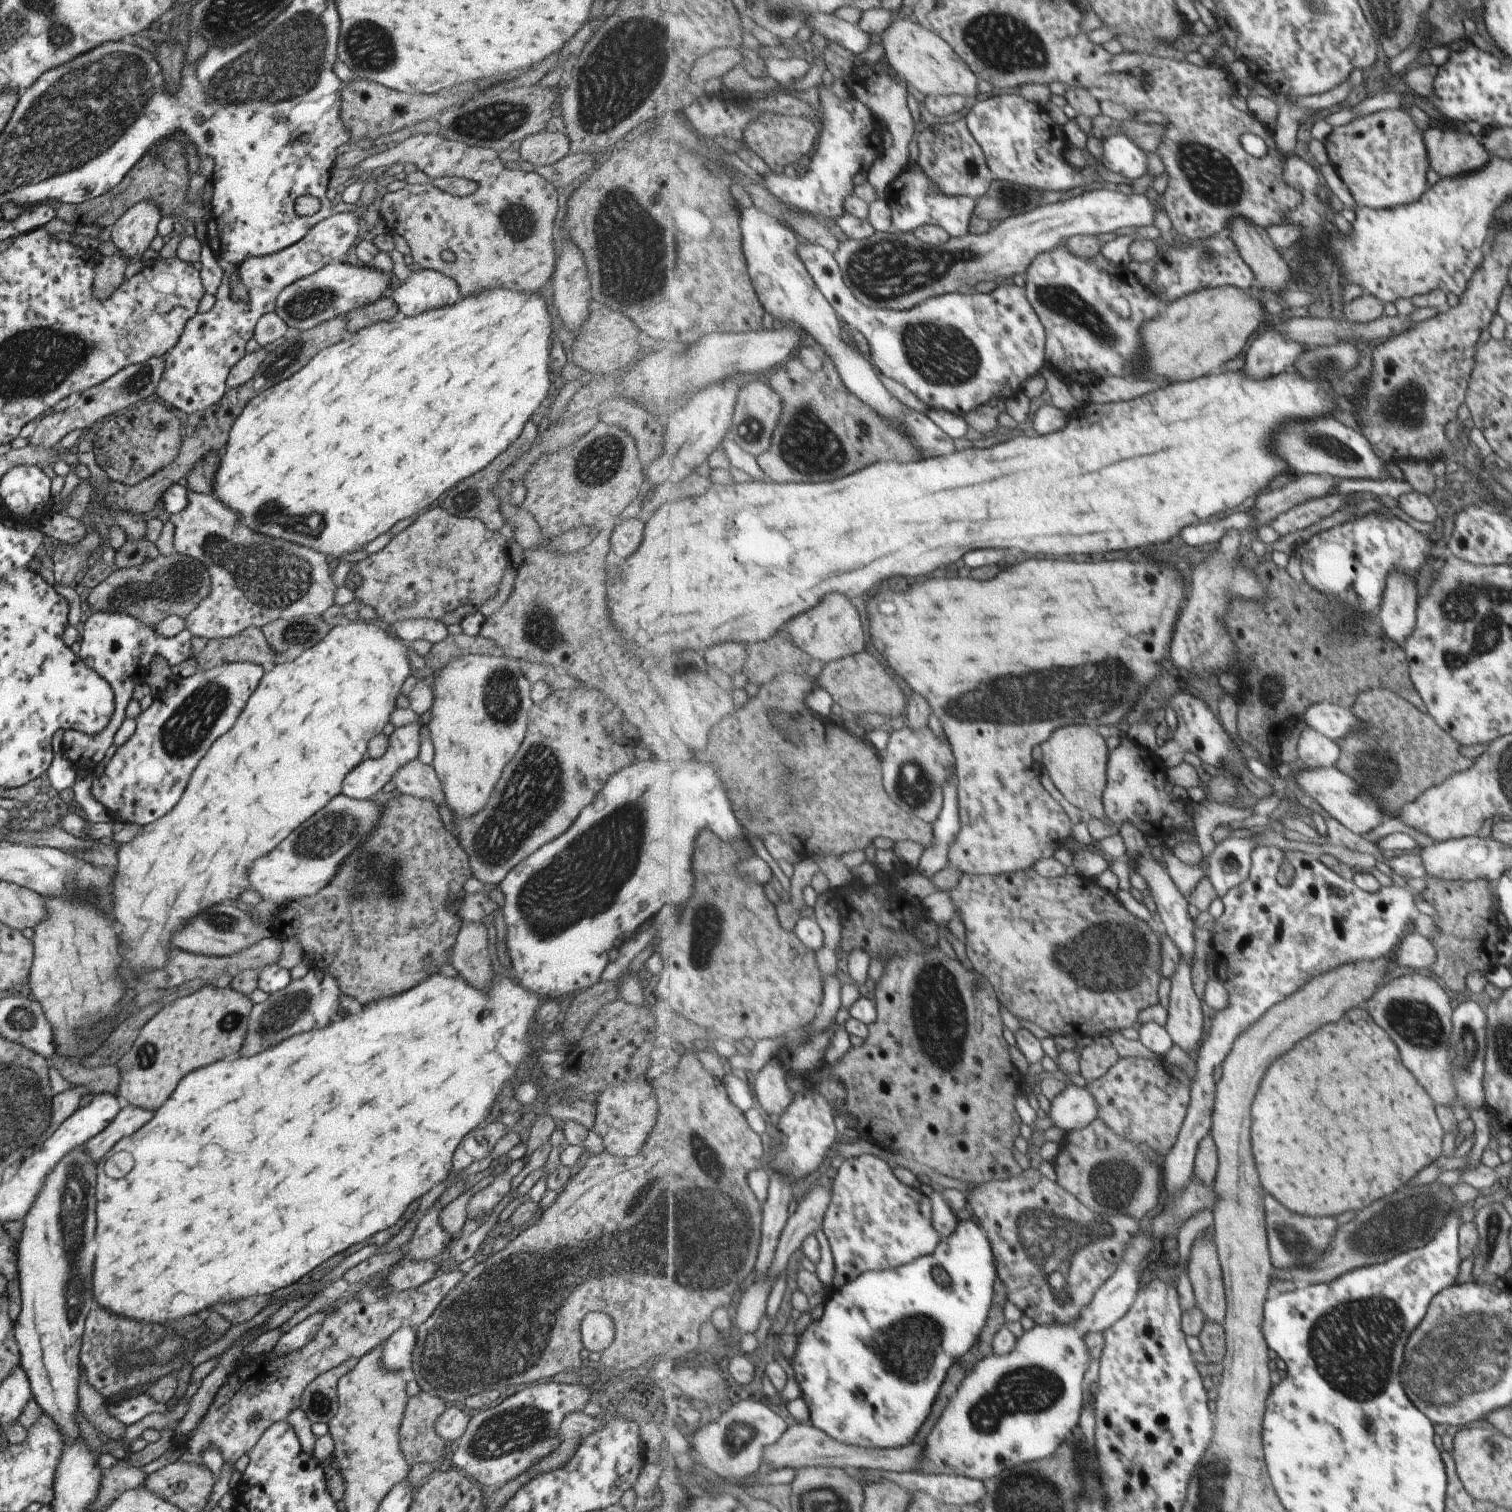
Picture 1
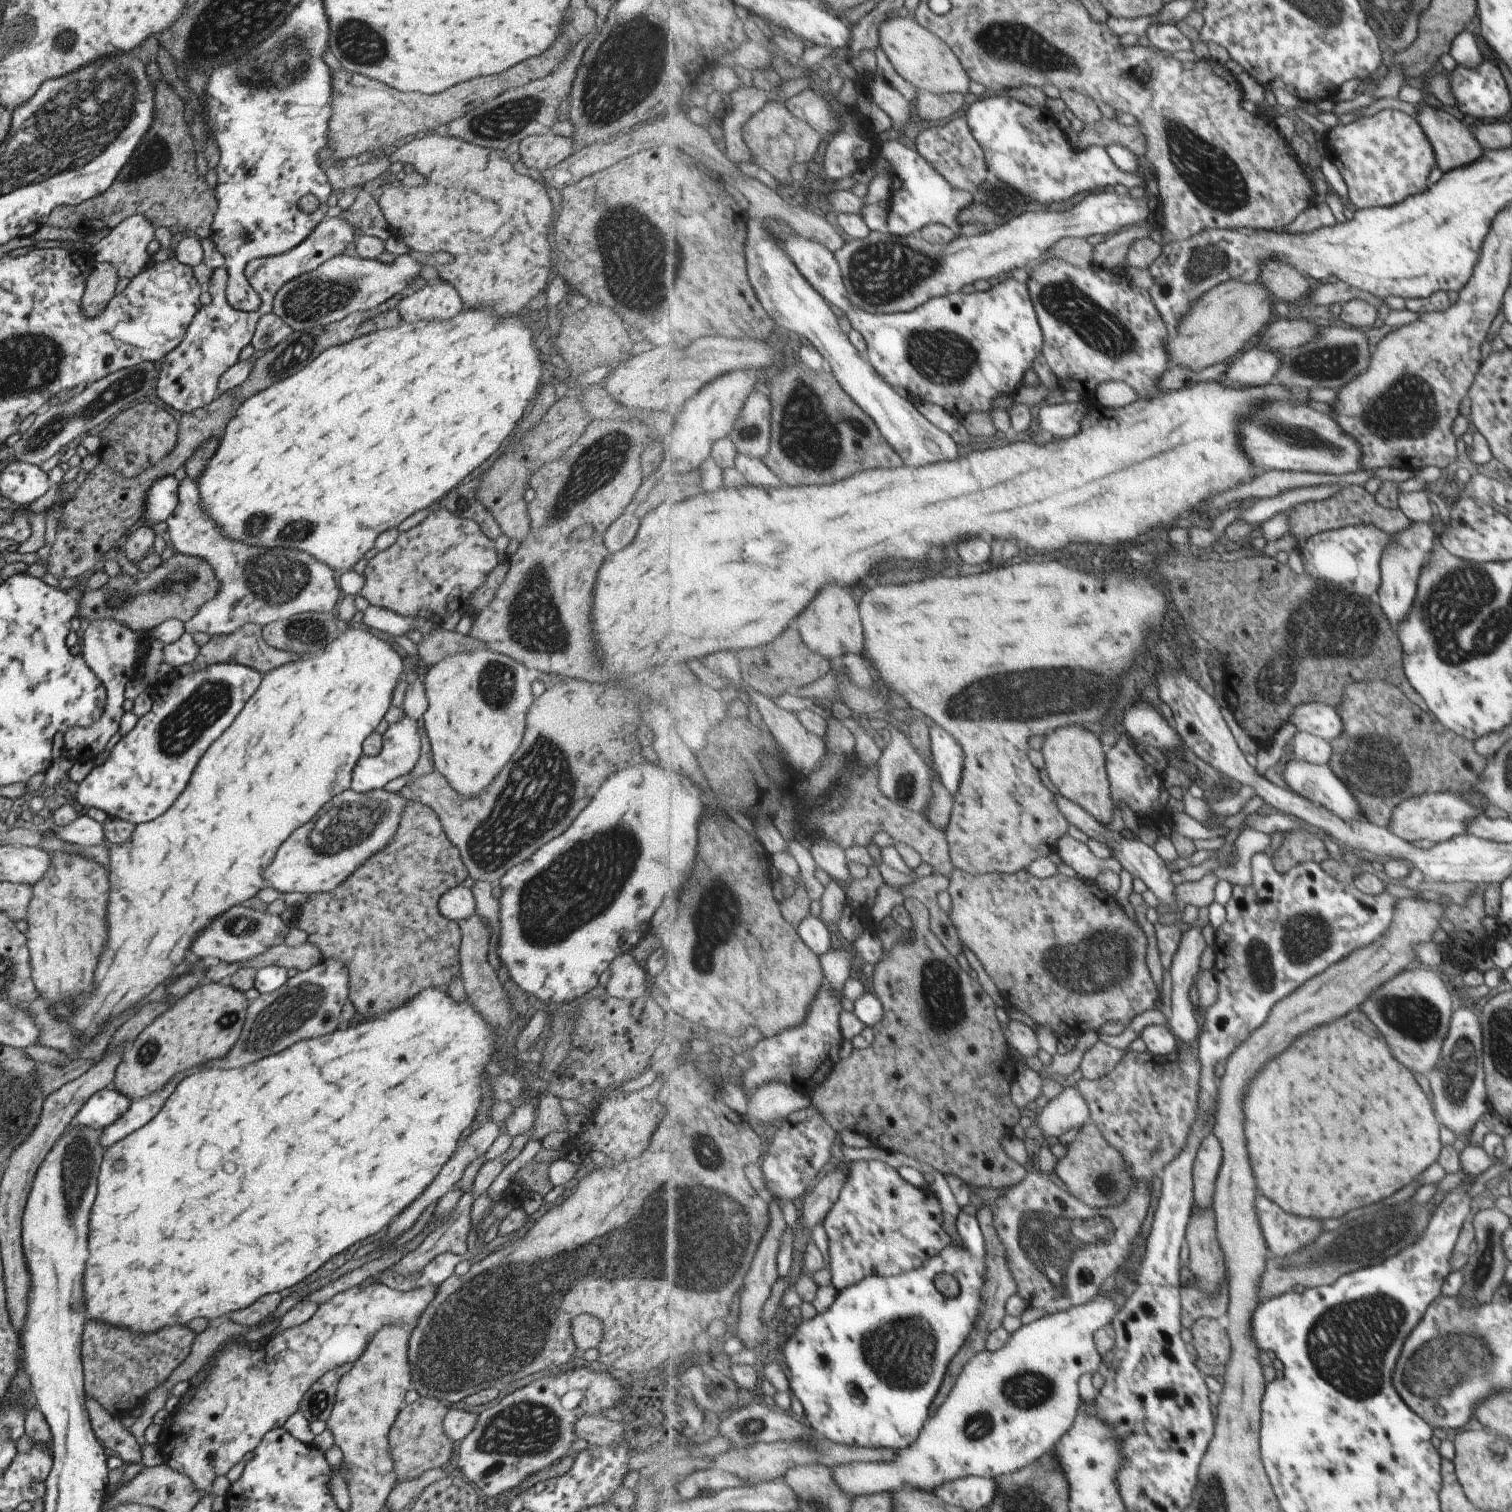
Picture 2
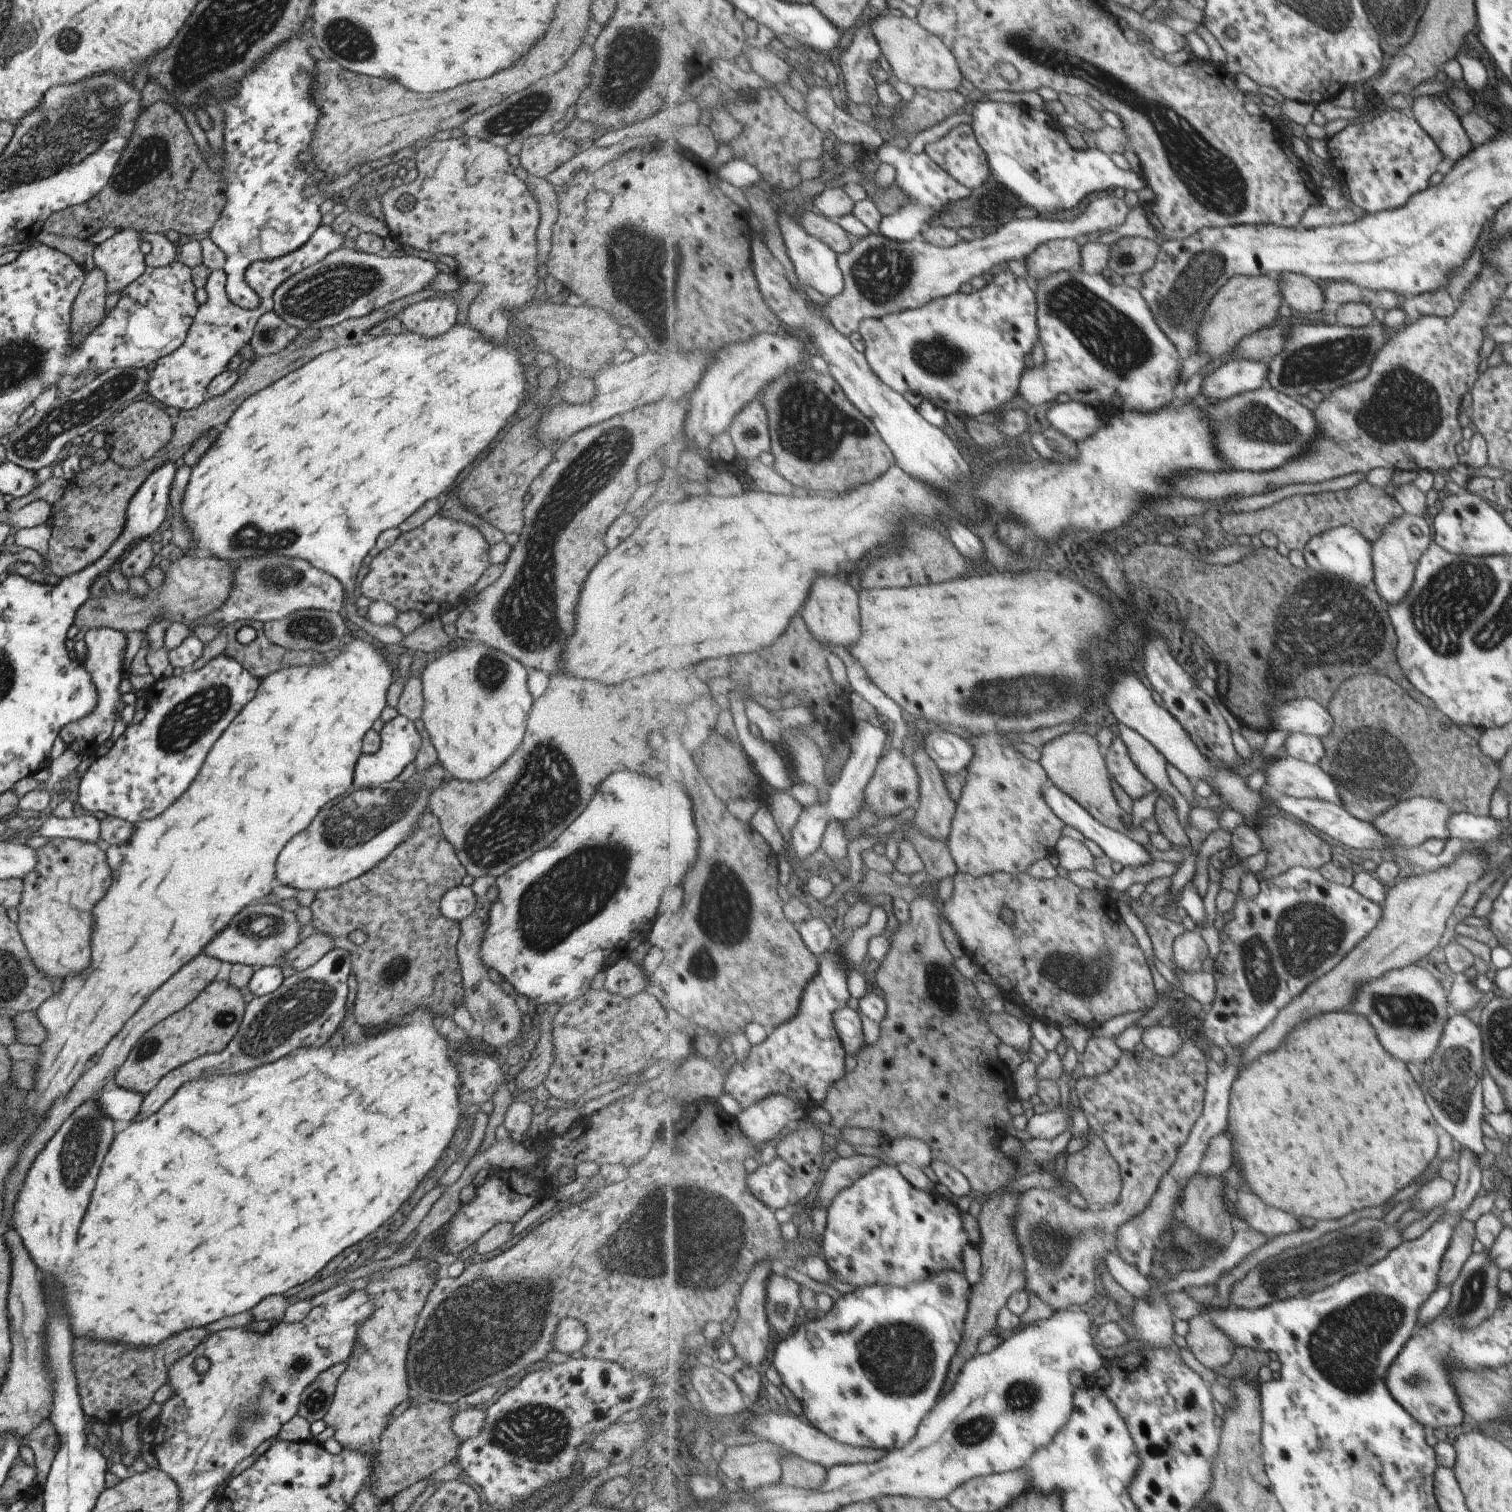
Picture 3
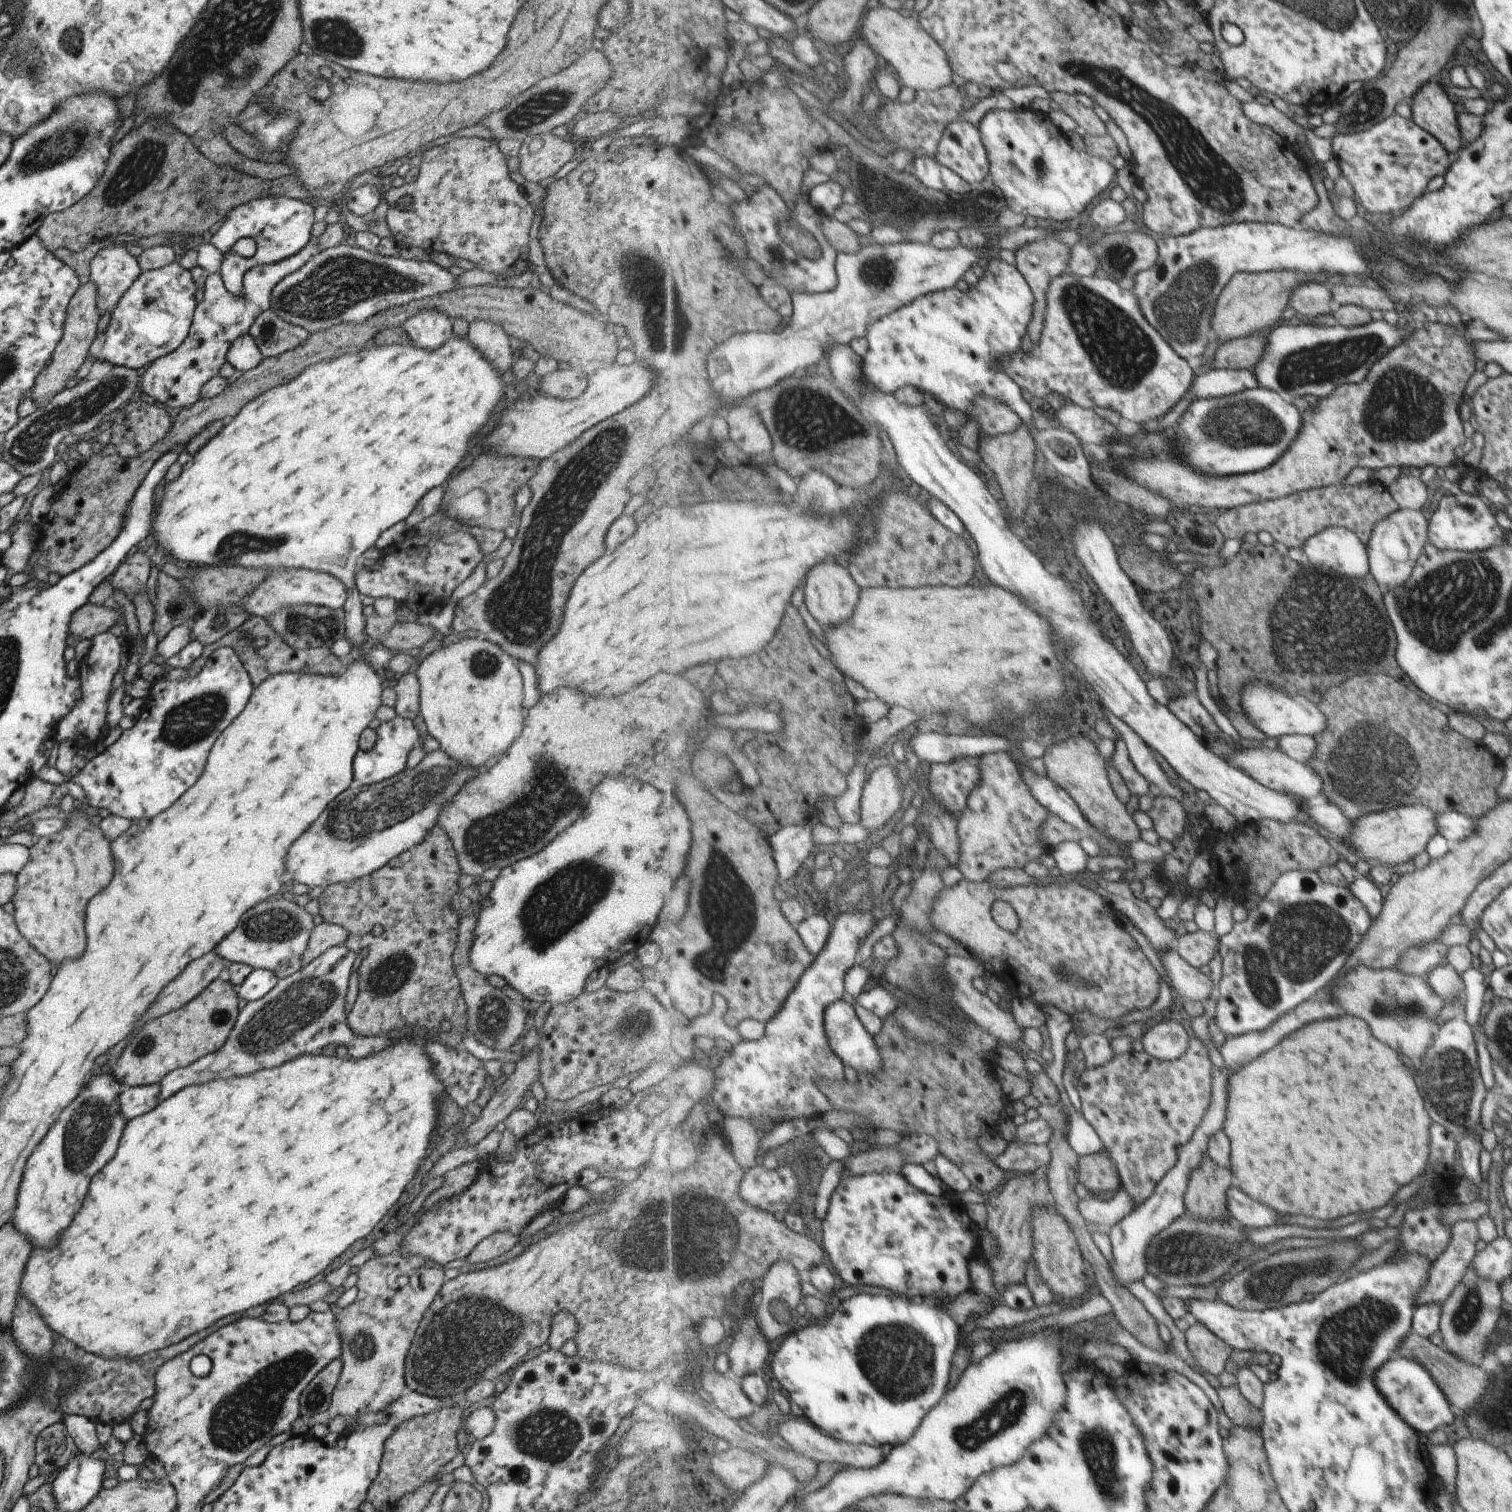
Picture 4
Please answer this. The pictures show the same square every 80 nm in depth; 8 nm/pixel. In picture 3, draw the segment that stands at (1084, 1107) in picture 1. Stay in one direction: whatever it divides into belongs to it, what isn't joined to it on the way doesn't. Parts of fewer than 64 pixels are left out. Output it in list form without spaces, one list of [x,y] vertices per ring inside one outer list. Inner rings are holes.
[[[1055,1107],[1046,1114],[1036,1114],[1028,1120],[1026,1128],[1034,1139],[1046,1139],[1047,1141],[1056,1140],[1060,1134],[1066,1132],[1068,1128],[1068,1116],[1064,1108]]]

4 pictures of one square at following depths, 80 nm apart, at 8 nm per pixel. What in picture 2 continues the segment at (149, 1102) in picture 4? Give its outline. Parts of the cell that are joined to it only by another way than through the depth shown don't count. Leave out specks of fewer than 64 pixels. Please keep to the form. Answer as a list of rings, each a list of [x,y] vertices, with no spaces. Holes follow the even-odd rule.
[[[103,1088],[86,1101],[86,1104],[76,1113],[76,1116],[71,1120],[71,1124],[64,1130],[63,1134],[67,1133],[67,1130],[74,1125],[84,1125],[103,1130],[104,1127],[110,1126],[113,1122],[121,1119],[130,1108],[131,1102],[130,1097],[122,1094],[116,1088]]]

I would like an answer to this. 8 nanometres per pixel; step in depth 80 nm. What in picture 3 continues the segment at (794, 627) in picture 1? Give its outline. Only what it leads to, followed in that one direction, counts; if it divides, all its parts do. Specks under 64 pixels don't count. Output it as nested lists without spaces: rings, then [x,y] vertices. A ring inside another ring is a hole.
[[[840,573],[838,576],[826,574],[826,576],[820,576],[816,582],[818,584],[814,584],[814,590],[810,593],[806,608],[802,613],[804,620],[818,642],[830,642],[851,648],[851,644],[858,642],[860,636],[861,593],[852,586],[846,573]]]

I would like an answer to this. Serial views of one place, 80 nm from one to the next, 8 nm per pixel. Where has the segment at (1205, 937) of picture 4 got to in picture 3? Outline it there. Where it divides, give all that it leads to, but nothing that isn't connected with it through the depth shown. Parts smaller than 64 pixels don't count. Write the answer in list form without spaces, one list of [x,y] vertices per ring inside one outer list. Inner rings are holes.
[[[1186,931],[1175,944],[1176,966],[1174,971],[1177,972],[1178,969],[1183,973],[1202,971],[1202,968],[1204,968],[1204,962],[1208,960],[1208,956],[1210,956],[1210,946],[1208,946],[1206,938],[1204,938],[1200,932]]]

